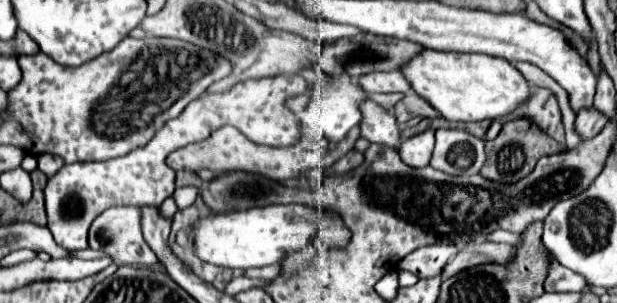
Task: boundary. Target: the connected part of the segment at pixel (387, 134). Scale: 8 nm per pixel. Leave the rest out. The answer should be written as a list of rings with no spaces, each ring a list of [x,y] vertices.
[[[366,98],[360,104],[360,112],[362,112],[362,120],[360,120],[360,134],[370,140],[370,142],[380,142],[386,146],[400,146],[400,138],[398,138],[398,122],[394,118],[394,114],[390,114],[388,110],[384,110],[380,104],[376,104],[374,100]]]

